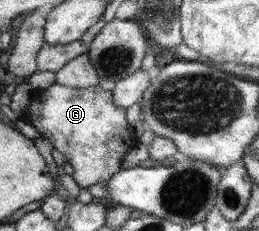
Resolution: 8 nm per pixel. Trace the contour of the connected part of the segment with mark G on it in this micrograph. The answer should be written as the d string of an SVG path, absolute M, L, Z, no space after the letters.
M53 83L48 89L32 93L24 118L47 138L74 168L71 175L81 188L106 183L122 169L121 162L129 150L139 144L126 119L126 109L115 107L113 92L96 88L71 88Z

